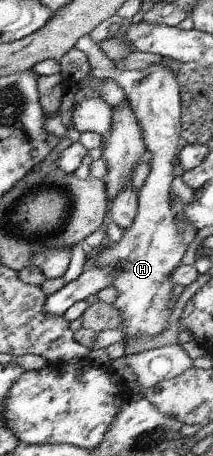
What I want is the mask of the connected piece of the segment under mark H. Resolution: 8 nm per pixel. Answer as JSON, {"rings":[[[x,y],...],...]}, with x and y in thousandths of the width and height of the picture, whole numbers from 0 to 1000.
{"rings":[[[418,77],[366,83],[347,105],[408,125],[437,171],[526,173],[577,195],[601,230],[657,276],[667,309],[690,329],[681,344],[704,368],[638,430],[643,452],[620,493],[573,509],[545,533],[516,533],[469,555],[432,553],[399,566],[399,583],[427,588],[502,581],[526,592],[535,612],[521,625],[554,640],[531,669],[549,669],[573,697],[573,715],[559,721],[592,732],[582,750],[657,737],[737,741],[737,735],[789,717],[784,695],[817,669],[793,643],[822,625],[789,612],[789,601],[845,579],[840,570],[873,548],[850,533],[850,513],[831,509],[817,491],[808,425],[793,414],[812,390],[808,355],[850,322],[831,307],[854,305],[859,294],[840,276],[836,184],[798,145],[756,138],[624,154],[540,149],[531,136],[469,110],[460,94],[418,86]]]}

